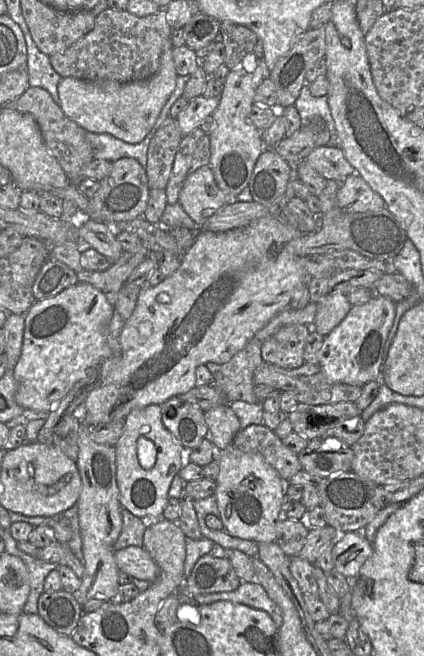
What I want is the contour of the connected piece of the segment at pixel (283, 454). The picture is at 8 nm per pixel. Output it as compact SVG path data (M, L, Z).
M263 424L250 425L234 437L232 446L246 453L259 453L286 483L302 470L298 455Z

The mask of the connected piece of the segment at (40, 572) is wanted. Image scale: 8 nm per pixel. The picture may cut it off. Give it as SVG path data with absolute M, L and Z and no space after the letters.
M25 552L19 557L26 565L29 572L30 592L24 605L23 612L26 614L38 613L38 600L44 592L45 578L52 570L57 570L58 563L46 562L40 558L32 557Z

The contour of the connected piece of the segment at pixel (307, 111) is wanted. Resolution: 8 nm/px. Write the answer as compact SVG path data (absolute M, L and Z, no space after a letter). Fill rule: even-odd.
M305 83L302 87L300 95L294 105L300 115L301 126L309 125L314 118L322 118L331 134L328 146L339 147L339 138L328 104L328 97L314 97L310 92L309 85L310 84Z

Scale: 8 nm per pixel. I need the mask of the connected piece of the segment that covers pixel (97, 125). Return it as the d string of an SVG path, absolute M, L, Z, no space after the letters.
M170 38L163 46L159 70L147 80L119 82L62 78L58 83L58 95L63 112L86 131L110 134L129 144L140 143L153 128L176 87L178 75L173 59L173 48Z

